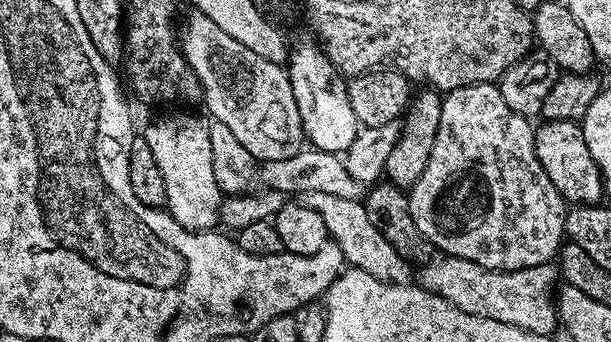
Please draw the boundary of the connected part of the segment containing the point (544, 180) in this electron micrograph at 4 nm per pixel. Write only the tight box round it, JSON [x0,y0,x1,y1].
[408,83,567,271]

